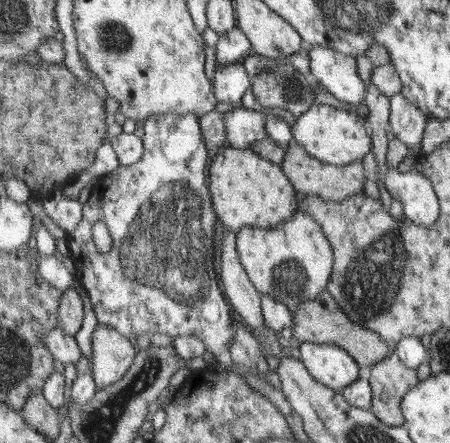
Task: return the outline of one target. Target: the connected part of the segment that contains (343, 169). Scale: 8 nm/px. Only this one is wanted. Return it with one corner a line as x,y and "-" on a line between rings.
293,137
288,141
286,151
284,164
282,164
284,173
293,182
293,186
305,195
320,196
326,200
344,201
364,191
364,185
366,185
364,161
360,160
344,166
322,162
310,155

